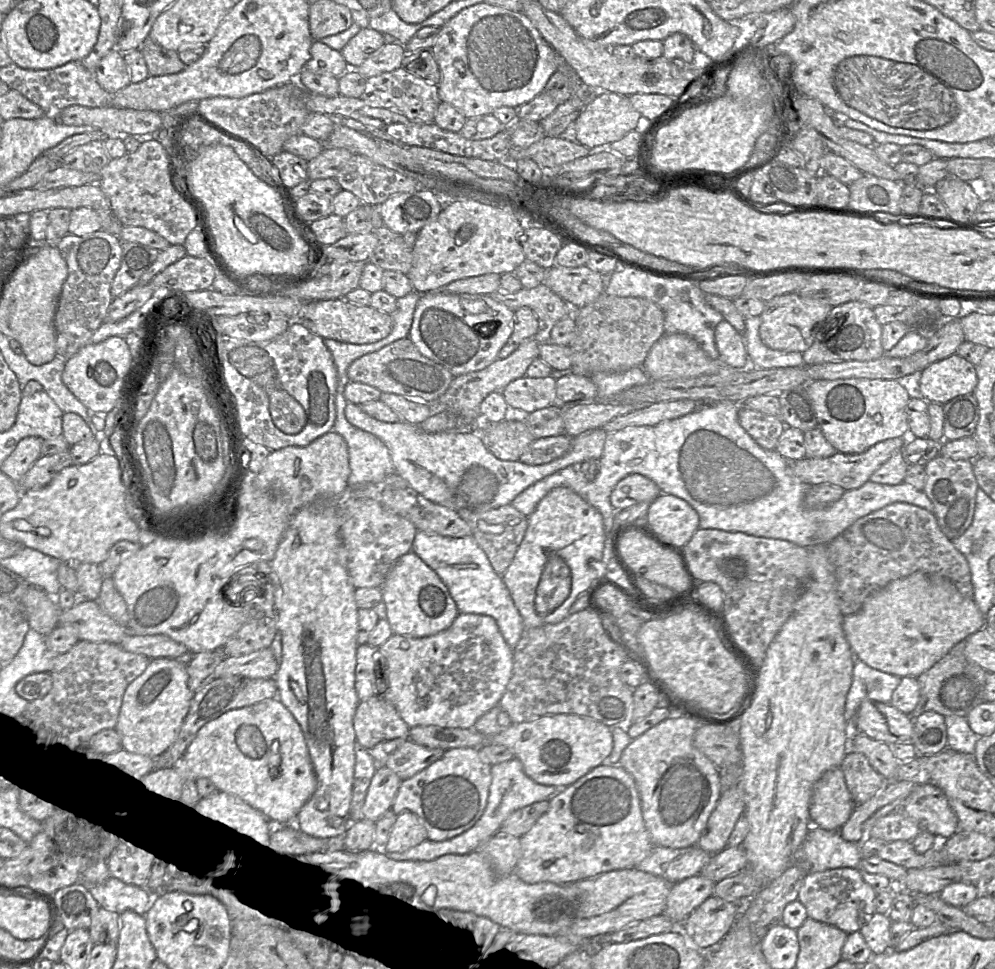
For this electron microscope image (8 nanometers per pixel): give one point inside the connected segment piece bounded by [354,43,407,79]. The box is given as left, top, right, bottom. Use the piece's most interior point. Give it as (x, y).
(390, 56)

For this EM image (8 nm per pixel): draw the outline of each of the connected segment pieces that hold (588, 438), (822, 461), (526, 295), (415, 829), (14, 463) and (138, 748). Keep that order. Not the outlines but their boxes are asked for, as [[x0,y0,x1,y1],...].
[[323,291,608,513],[791,437,908,490],[489,284,572,328],[383,812,427,854],[2,436,43,483],[115,659,193,759]]

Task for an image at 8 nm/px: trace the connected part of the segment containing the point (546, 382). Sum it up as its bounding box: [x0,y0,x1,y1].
[502,377,556,415]

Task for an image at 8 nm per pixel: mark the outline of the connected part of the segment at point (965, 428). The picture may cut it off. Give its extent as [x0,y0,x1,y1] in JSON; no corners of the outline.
[943,393,979,441]

